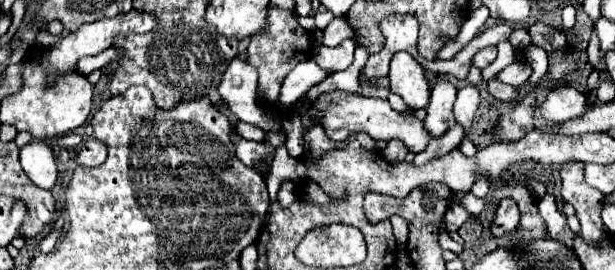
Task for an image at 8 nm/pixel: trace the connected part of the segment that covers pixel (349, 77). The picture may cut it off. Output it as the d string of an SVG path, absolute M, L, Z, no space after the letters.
M356 45L354 61L342 72L334 73L319 84L313 86L307 93L311 104L315 103L320 94L342 90L351 93L358 93L366 97L377 97L387 99L390 90L377 88L375 86L362 86L359 82L359 71L366 65L368 51L362 45Z

